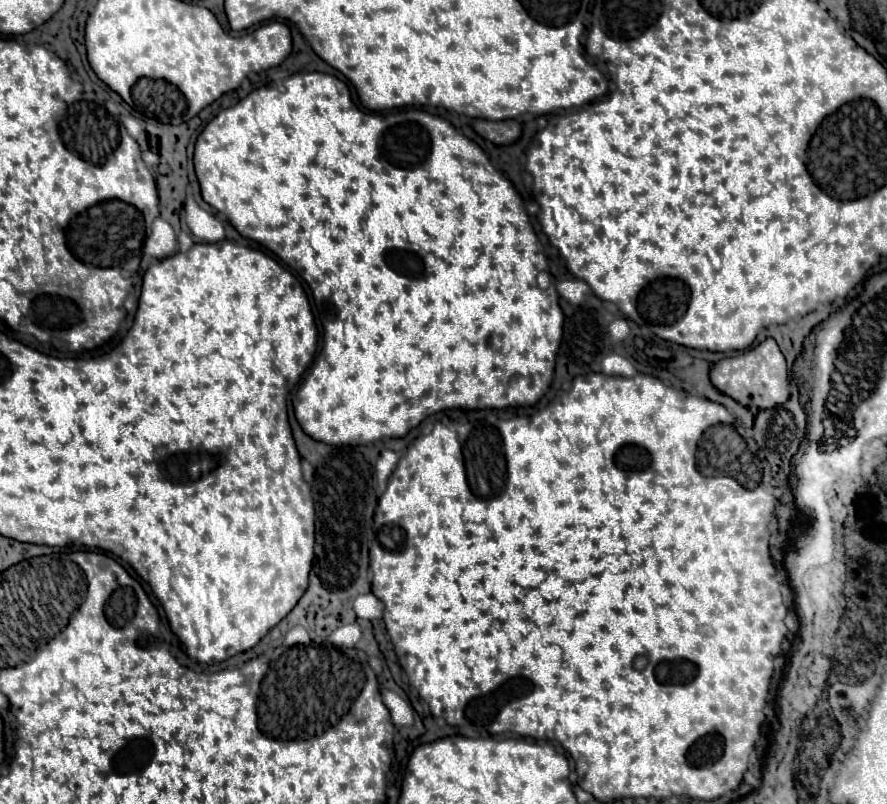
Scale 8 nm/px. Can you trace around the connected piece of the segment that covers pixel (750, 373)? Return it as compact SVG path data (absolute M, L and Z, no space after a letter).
M765 339L755 349L749 349L743 355L721 359L709 373L711 383L717 391L735 399L745 407L771 409L775 405L783 405L789 399L789 381L787 381L787 365L781 355L777 343L773 339Z

